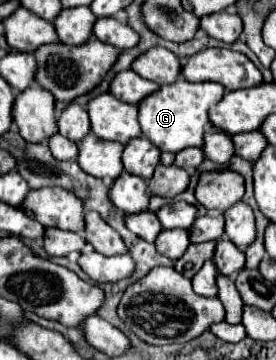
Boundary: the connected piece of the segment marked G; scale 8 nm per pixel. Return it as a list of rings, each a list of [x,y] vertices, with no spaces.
[[[177,79],[171,85],[161,85],[155,93],[147,95],[139,103],[139,123],[141,133],[161,151],[177,153],[185,147],[201,147],[203,145],[203,131],[209,123],[207,111],[211,103],[221,99],[225,87],[219,83],[189,83],[185,79]]]

